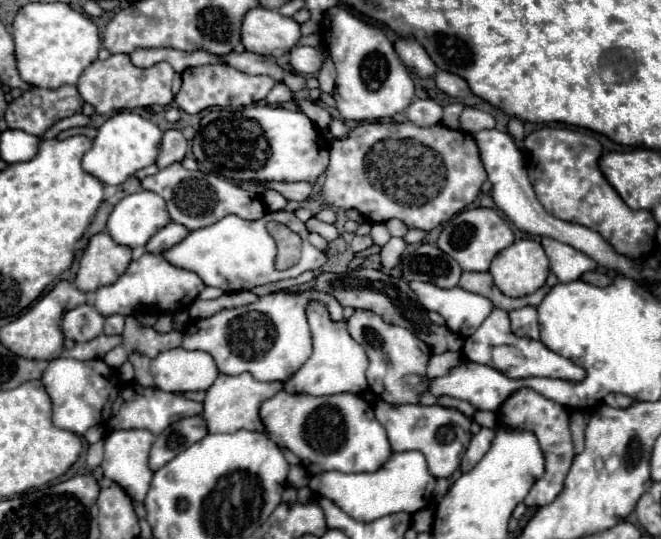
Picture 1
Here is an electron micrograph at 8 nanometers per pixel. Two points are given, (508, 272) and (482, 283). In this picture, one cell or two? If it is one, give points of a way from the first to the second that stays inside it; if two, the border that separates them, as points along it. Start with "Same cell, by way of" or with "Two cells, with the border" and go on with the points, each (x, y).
Two cells, with the border (489, 271), (493, 277), (493, 282), (497, 285), (497, 288), (501, 289), (505, 296), (528, 296), (529, 294), (534, 294), (545, 285)

